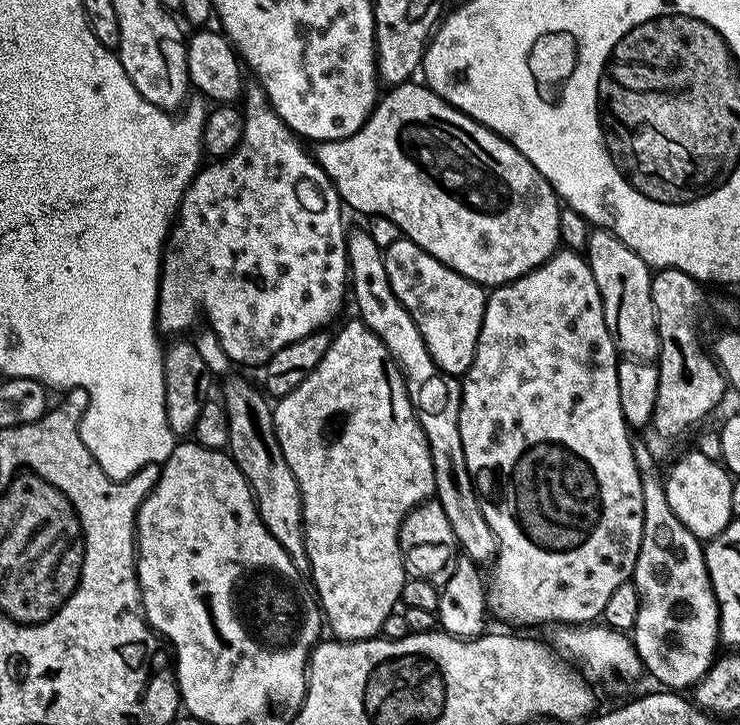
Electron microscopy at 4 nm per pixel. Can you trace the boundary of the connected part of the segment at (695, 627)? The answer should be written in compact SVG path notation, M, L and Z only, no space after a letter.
M640 442L633 443L632 453L634 454L634 462L636 469L640 472L640 481L642 482L642 502L644 503L644 525L642 526L642 546L638 550L638 558L636 559L636 570L634 573L634 583L638 594L640 595L640 609L638 610L638 618L636 625L630 629L632 642L636 646L636 652L640 655L641 662L644 663L644 672L652 675L657 680L657 685L663 686L668 690L685 690L691 689L700 681L708 672L708 667L712 665L714 657L717 655L718 649L716 644L721 643L720 639L720 607L716 601L716 595L712 589L710 582L710 574L706 570L706 562L704 561L704 544L694 534L690 534L690 530L686 530L686 526L682 526L682 522L678 522L678 514L674 514L674 510L670 510L670 501L666 499L666 490L664 489L664 480L662 472L656 469L656 456Z

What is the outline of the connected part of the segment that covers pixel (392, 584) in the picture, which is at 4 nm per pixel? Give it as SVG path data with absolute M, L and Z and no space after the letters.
M352 318L352 321L332 336L332 345L326 350L322 362L290 394L279 397L275 401L272 410L272 421L276 427L276 437L278 446L282 446L282 454L298 482L298 490L302 498L302 510L304 511L304 541L306 542L306 554L308 555L307 571L312 572L310 584L314 589L314 595L320 605L320 611L323 619L333 637L337 640L370 640L379 637L382 633L382 622L386 622L388 615L397 611L401 603L400 595L402 586L406 579L404 570L404 558L400 555L400 523L404 521L404 516L412 508L417 508L423 504L436 491L436 479L434 478L434 466L430 458L430 450L426 442L426 434L416 417L416 409L412 407L408 391L404 385L404 376L400 373L400 367L394 362L390 350L358 318Z

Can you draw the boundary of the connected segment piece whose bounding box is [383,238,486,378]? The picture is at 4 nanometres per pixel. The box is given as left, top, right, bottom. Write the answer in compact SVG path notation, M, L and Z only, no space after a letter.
M401 238L394 242L394 246L383 249L383 253L386 278L390 278L398 302L402 302L410 318L414 318L437 369L449 376L463 377L470 362L474 362L474 350L478 346L484 317L485 289L438 262L438 258L426 254L426 250L413 240Z

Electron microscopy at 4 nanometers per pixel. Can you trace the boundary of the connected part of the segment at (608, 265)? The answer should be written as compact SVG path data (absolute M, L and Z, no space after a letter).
M603 230L589 231L586 259L604 299L606 326L612 332L617 349L633 360L655 361L660 354L660 339L654 298L650 294L653 269L614 233Z

